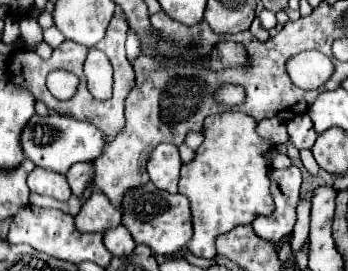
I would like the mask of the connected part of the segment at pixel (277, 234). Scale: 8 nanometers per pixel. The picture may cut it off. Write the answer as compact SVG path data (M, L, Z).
M294 165L288 169L270 169L270 181L276 211L274 215L270 215L270 219L256 219L252 223L252 229L260 239L276 245L294 229L302 175L300 169Z

